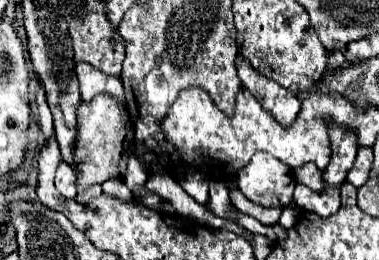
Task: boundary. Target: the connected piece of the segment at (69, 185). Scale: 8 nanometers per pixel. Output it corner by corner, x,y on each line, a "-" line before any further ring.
60,162
60,164
58,164
54,184
56,184
56,188
58,188
58,192
60,192
62,196
68,196
68,198
74,198
74,196
76,196
74,172
70,172
70,166
68,166
66,162

